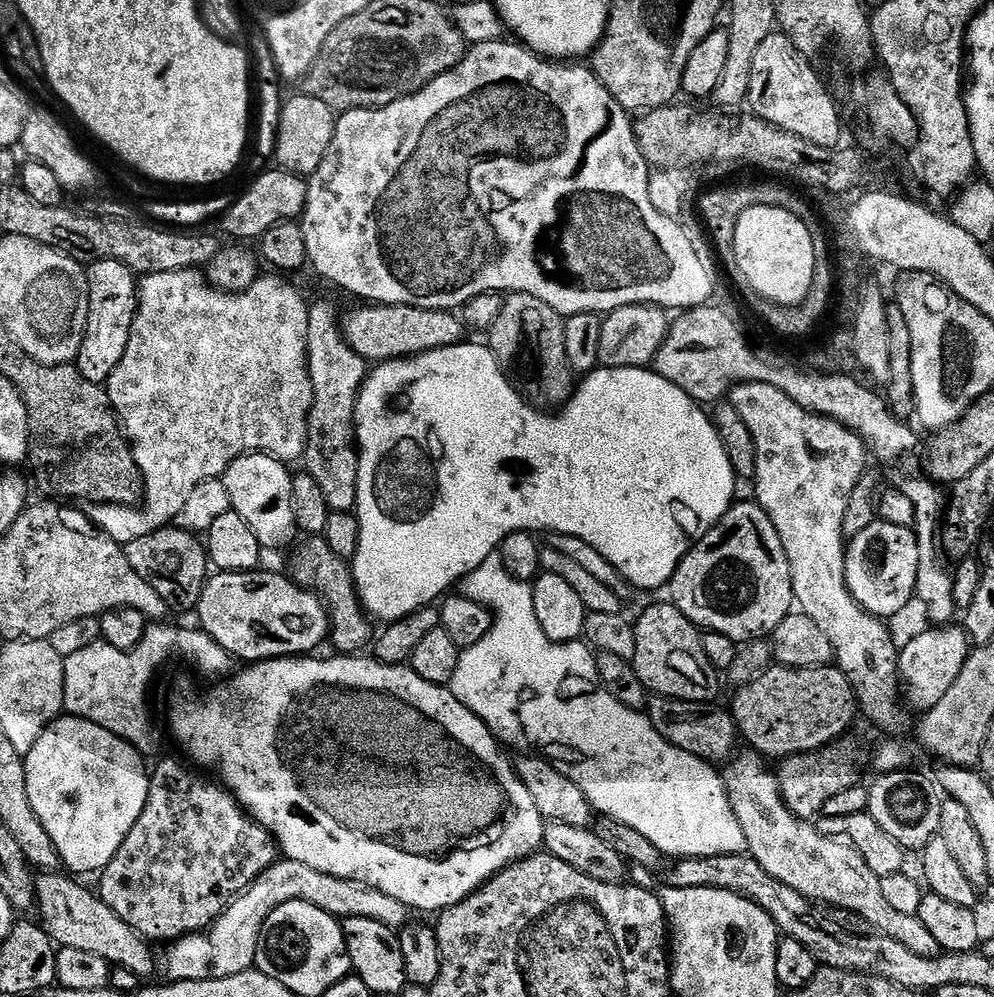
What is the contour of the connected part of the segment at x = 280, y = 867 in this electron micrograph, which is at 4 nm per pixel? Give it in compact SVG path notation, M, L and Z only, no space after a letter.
M287 858L277 861L260 876L249 889L248 898L260 904L261 910L265 913L250 908L236 912L234 910L231 914L221 916L213 924L209 934L184 936L168 948L171 949L166 958L166 966L169 974L167 977L171 981L221 980L251 971L257 965L255 962L259 954L261 956L266 942L269 913L287 901L310 902L311 905L316 905L342 920L368 917L395 928L402 928L410 916L410 910L404 903L382 894L381 891L374 890L364 883L354 882L352 879L340 879L322 874L321 871L314 870L305 863Z

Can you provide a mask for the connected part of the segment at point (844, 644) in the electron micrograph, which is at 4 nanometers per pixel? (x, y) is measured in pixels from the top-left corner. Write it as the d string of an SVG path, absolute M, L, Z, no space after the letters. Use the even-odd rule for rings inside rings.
M742 383L737 384L732 388L730 393L730 401L736 407L736 412L740 415L742 423L748 427L748 432L752 435L752 440L756 443L756 496L761 508L766 510L766 514L770 518L770 522L774 522L774 526L778 530L778 534L782 538L782 546L786 550L786 558L790 562L790 574L792 575L792 585L794 586L794 594L796 595L795 603L798 605L799 611L808 615L818 624L819 629L826 634L832 643L835 652L835 663L838 665L844 677L852 684L852 690L856 694L856 703L859 711L864 712L877 724L880 728L885 728L888 732L896 732L899 728L904 728L908 724L908 716L904 713L904 708L900 705L900 692L902 696L902 679L900 674L900 657L895 642L892 640L892 635L889 632L889 625L885 623L879 616L872 616L869 612L864 611L864 607L855 600L850 594L850 590L846 586L846 574L844 573L844 554L846 551L846 537L843 532L843 522L845 521L846 512L850 506L851 495L854 494L856 488L861 487L860 479L864 476L864 471L870 463L870 453L862 437L858 432L852 431L844 424L840 424L836 420L832 420L828 416L818 416L812 412L807 412L799 405L798 401L792 401L780 389L776 389L772 385L758 383Z

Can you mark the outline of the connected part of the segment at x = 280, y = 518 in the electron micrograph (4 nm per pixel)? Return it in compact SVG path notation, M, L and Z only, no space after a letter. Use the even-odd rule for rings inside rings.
M249 452L246 456L239 456L222 477L233 509L246 518L265 551L282 550L300 534L296 525L296 500L293 494L295 477L287 468L283 460L276 460L262 452Z

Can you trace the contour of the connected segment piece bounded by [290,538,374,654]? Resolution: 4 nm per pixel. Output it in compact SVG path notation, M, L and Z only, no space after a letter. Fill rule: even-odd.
M308 538L292 556L290 579L308 592L319 594L330 613L330 640L336 643L335 651L340 654L360 654L364 647L374 640L370 617L364 611L357 591L356 578L349 561L331 549L324 538Z

